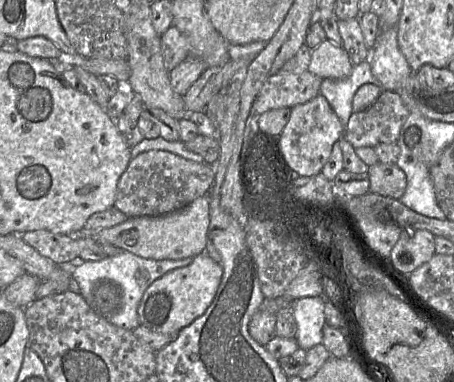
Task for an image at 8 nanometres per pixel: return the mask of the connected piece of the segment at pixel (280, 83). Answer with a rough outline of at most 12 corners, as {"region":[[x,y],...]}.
{"region":[[309,71],[278,72],[263,84],[255,114],[292,108],[319,94]]}

